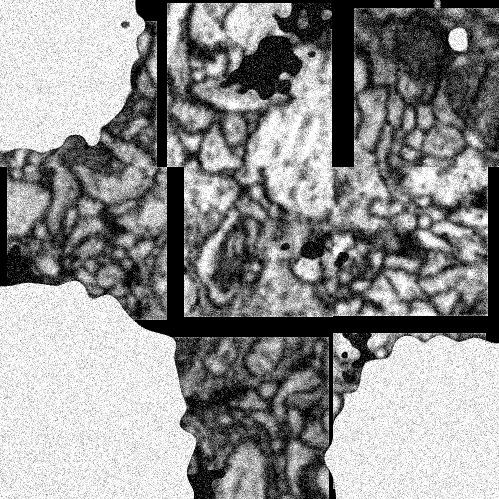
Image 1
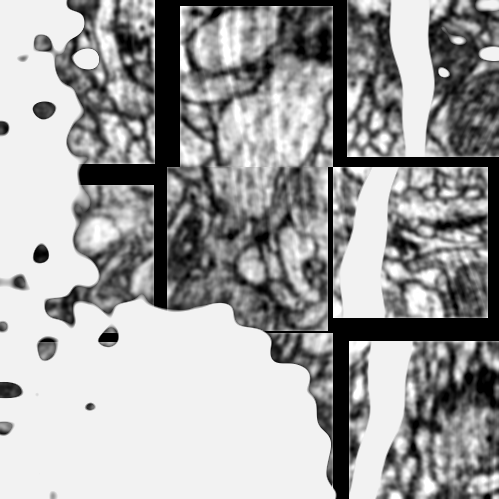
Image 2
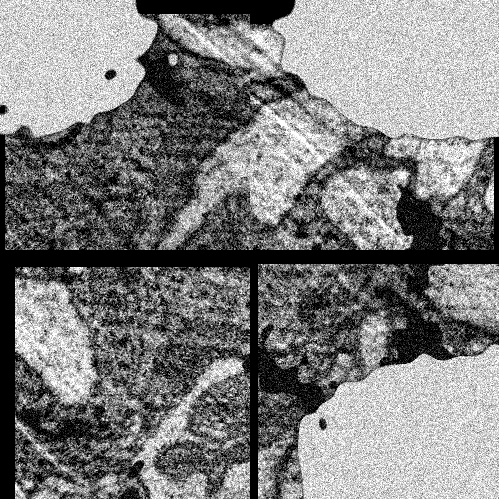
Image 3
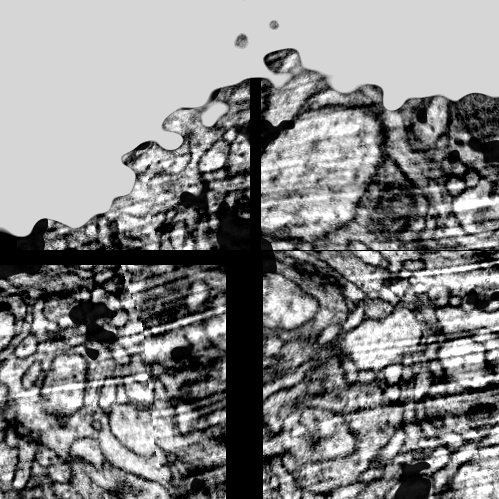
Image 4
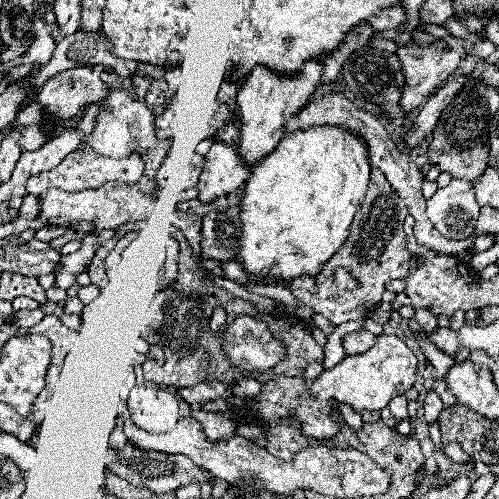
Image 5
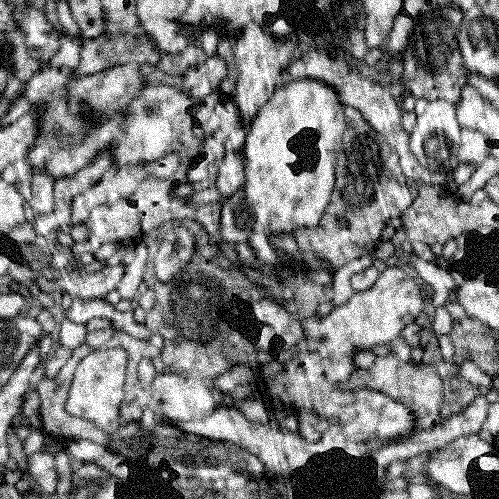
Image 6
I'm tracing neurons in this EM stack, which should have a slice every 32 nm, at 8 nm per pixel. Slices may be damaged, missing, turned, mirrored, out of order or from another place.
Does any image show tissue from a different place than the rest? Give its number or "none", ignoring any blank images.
3

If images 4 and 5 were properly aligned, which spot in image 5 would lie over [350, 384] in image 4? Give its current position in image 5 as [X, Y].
[355, 422]

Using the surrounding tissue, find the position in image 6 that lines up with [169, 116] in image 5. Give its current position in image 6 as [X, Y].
[201, 74]

